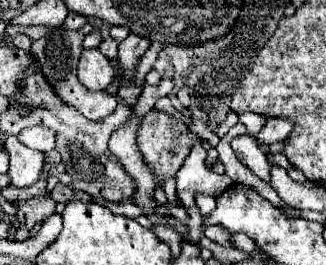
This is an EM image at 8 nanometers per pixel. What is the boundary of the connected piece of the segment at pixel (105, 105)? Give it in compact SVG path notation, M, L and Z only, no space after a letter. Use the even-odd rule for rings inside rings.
M53 30L49 36L35 40L33 42L33 54L37 58L37 62L43 68L43 74L47 78L47 82L55 88L55 92L71 106L75 106L85 118L89 120L103 120L105 116L109 116L115 106L117 106L117 98L107 94L107 92L91 92L83 86L79 86L77 80L77 60L83 52L83 34L79 30Z

